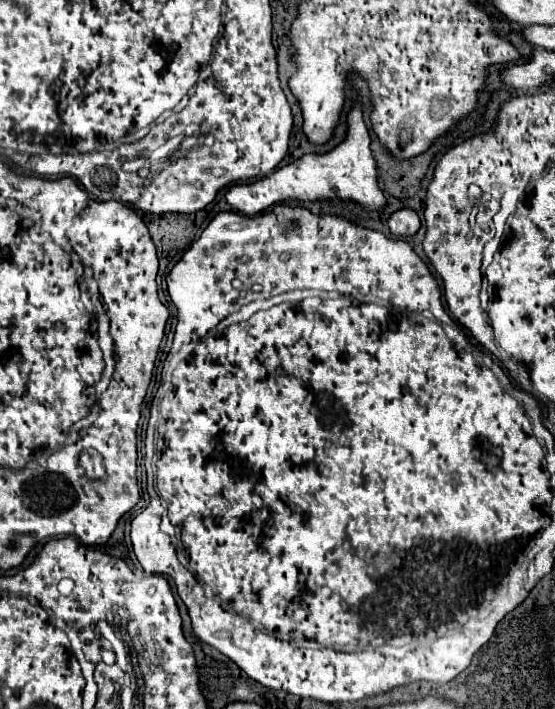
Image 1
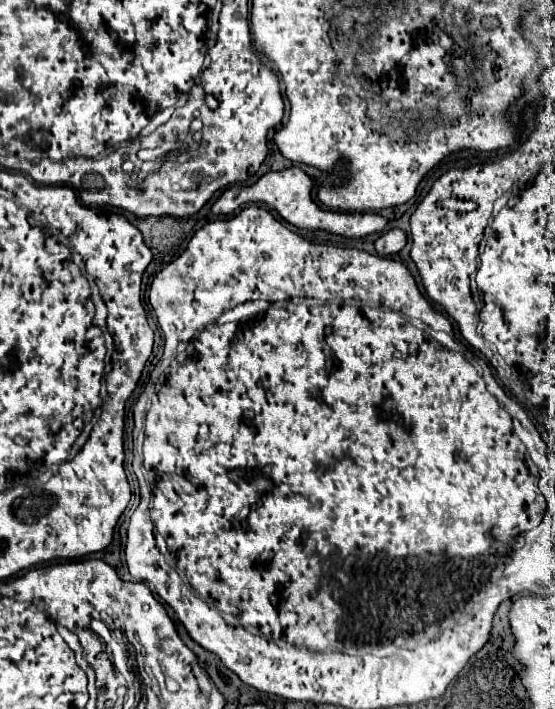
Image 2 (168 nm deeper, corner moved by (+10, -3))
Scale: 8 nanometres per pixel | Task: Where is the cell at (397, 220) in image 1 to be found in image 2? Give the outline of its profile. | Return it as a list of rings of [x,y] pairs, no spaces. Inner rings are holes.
[[[390,229],[390,231],[382,233],[382,235],[376,239],[376,243],[374,243],[376,253],[378,253],[380,257],[394,255],[394,253],[398,253],[404,245],[406,245],[406,233],[400,231],[400,229]]]

